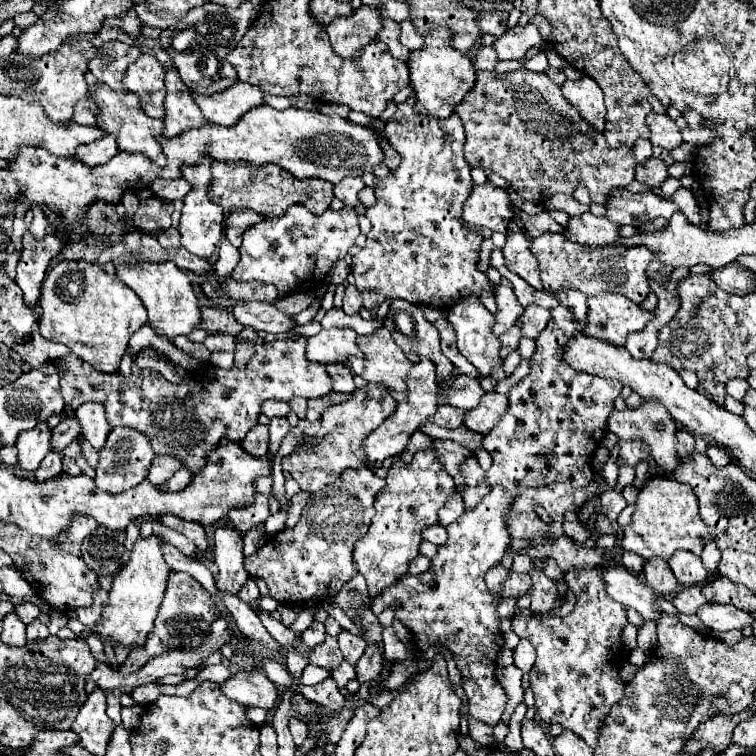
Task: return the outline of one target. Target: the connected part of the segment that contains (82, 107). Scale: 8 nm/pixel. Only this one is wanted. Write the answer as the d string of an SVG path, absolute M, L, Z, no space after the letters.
M86 98L84 102L78 102L78 104L76 104L72 120L74 120L76 124L86 124L86 126L90 126L90 124L94 126L94 124L96 124L96 108L94 108L94 104L90 102L90 98Z

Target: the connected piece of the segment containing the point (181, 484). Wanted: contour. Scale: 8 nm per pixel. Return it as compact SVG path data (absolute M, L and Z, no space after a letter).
M180 468L180 470L178 470L168 482L164 482L160 488L166 490L166 492L178 492L178 490L184 490L190 480L192 480L192 472L186 470L186 468Z

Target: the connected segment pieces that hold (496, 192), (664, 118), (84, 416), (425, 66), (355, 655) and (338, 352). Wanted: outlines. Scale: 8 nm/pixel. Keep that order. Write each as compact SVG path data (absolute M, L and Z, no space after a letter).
M490 182L474 186L464 204L464 220L470 226L486 226L492 232L506 234L510 220L514 220L508 192Z
M652 112L646 116L646 124L650 128L650 142L656 146L672 150L684 142L680 128L676 126L676 122L668 114Z
M92 402L76 408L76 418L80 422L80 436L88 440L96 450L100 450L110 434L110 424L106 420L104 406Z
M448 28L430 30L424 36L424 46L420 50L410 52L410 58L408 58L410 86L414 90L418 114L448 118L476 82L476 70L472 66L472 60L466 54L454 50L450 46L450 38L452 38L452 32Z
M342 630L342 634L338 636L338 644L340 644L340 650L344 654L344 660L350 662L352 666L356 666L358 658L364 654L366 642L358 636L352 636L348 630Z
M332 328L320 330L316 336L308 338L308 354L310 362L330 364L340 362L346 364L348 356L358 356L360 348L356 344L356 332L350 328Z

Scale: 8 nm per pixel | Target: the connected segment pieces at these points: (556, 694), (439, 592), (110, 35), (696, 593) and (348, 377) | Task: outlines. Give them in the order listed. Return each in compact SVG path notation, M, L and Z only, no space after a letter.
M572 568L564 580L576 596L576 606L570 614L534 618L518 612L512 616L512 630L516 636L530 640L538 654L530 672L530 686L540 720L576 732L588 746L596 748L602 720L624 694L624 680L618 668L624 648L620 632L628 620L624 606L606 594L600 570Z
M560 290L556 292L556 298L560 302L558 308L550 312L552 318L548 320L548 326L534 340L536 352L528 360L530 374L508 392L510 406L504 418L500 418L500 422L484 436L484 448L490 452L494 460L488 470L488 478L492 484L490 494L486 494L476 508L466 510L456 522L452 522L446 528L448 542L438 548L438 554L434 556L434 564L430 564L430 568L424 574L418 574L414 578L402 576L396 584L386 588L378 598L372 600L372 610L376 614L388 608L394 600L402 602L402 608L396 612L396 618L400 618L402 624L412 632L412 640L414 640L412 650L416 644L418 652L424 654L434 642L442 642L452 652L456 666L462 674L464 692L468 696L468 712L472 718L476 718L478 722L484 722L490 728L494 728L500 722L500 716L508 702L508 696L504 694L502 686L496 682L496 676L494 676L496 658L504 646L504 638L498 628L500 622L496 620L497 602L490 596L484 580L486 572L494 564L500 562L500 558L504 556L510 544L504 516L510 512L512 498L518 496L526 488L540 488L554 482L568 482L574 488L586 488L592 482L594 472L590 468L590 452L594 452L596 446L602 444L606 436L606 418L614 410L614 400L620 396L620 390L622 390L622 382L576 372L556 356L574 334L584 330L586 312L588 312L586 296L580 294L580 290Z
M104 25L96 37L93 40L93 44L96 47L100 47L105 43L112 42L112 40L122 40L126 44L132 44L134 40L130 40L130 36L122 34L118 28L114 28L108 25Z
M686 586L686 588L680 588L672 598L670 602L684 614L694 614L702 604L706 604L708 600L702 596L700 592L700 586Z
M332 364L326 366L328 376L332 378L332 390L334 392L354 392L354 380L352 380L352 372L348 370L348 366L340 366L340 364Z

